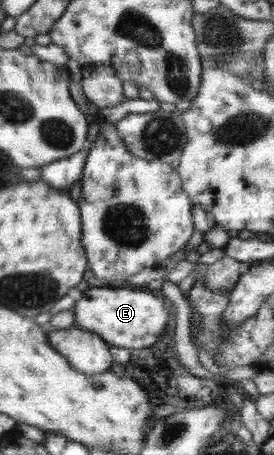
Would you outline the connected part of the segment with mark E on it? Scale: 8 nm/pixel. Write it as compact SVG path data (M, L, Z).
M146 287L93 288L75 302L73 309L75 322L72 326L97 333L108 344L130 349L149 348L157 344L161 336L165 336L171 320L171 308L167 308L163 299Z

